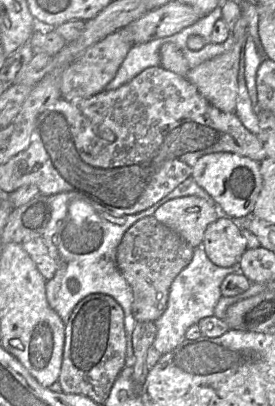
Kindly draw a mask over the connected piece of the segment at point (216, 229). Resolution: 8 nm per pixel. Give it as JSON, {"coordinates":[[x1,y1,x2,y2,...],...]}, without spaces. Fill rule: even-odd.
{"coordinates":[[224,214,207,226,201,245,209,260,219,267,238,264,248,248,239,224]]}

